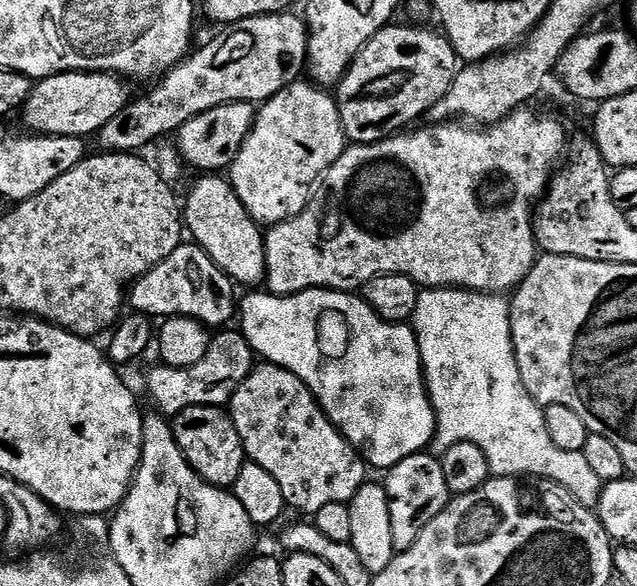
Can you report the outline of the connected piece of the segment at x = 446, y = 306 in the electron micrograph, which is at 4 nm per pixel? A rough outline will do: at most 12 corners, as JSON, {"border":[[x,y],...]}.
{"border":[[424,288],[416,331],[434,446],[583,506],[600,477],[550,440],[507,297]]}

